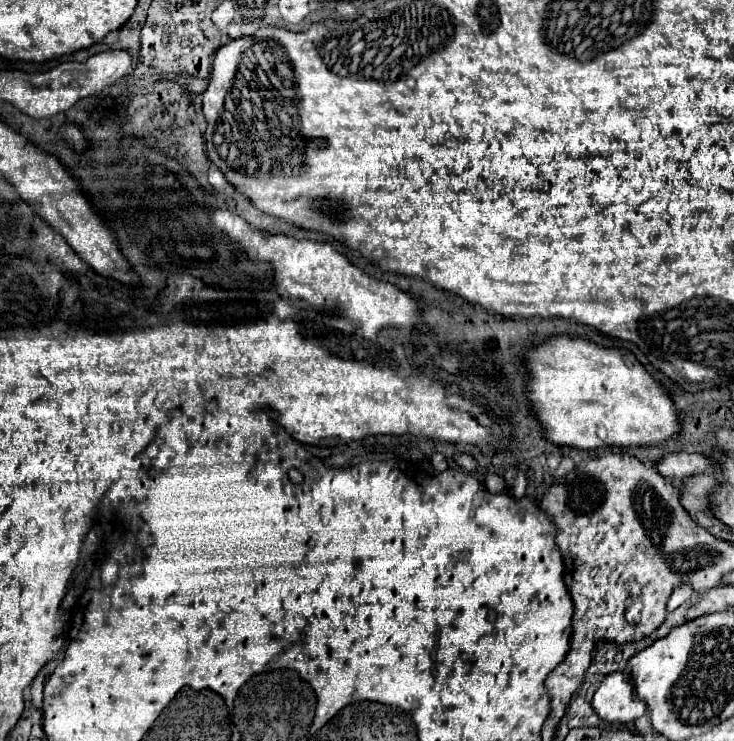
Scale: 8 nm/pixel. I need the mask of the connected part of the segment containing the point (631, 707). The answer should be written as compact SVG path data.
M625 672L609 674L593 696L595 714L609 724L629 724L645 714L645 702L633 692L631 678Z

